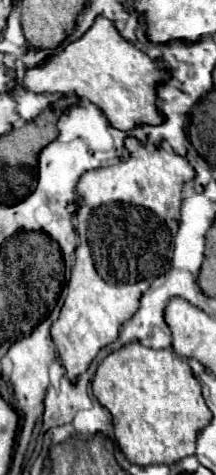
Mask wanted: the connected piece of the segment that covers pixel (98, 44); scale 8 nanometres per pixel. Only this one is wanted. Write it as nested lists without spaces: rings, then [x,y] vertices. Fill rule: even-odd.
[[[98,16],[94,26],[80,40],[68,44],[56,56],[50,56],[46,66],[26,70],[20,86],[28,92],[74,92],[100,106],[114,128],[132,130],[140,124],[164,122],[164,114],[158,108],[156,86],[164,84],[168,78],[168,70],[122,38],[108,18]]]

